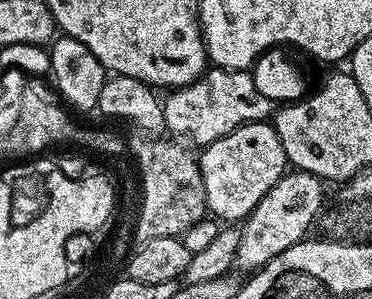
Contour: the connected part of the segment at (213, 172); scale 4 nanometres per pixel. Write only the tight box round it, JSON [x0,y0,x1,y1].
[197,122,289,222]

